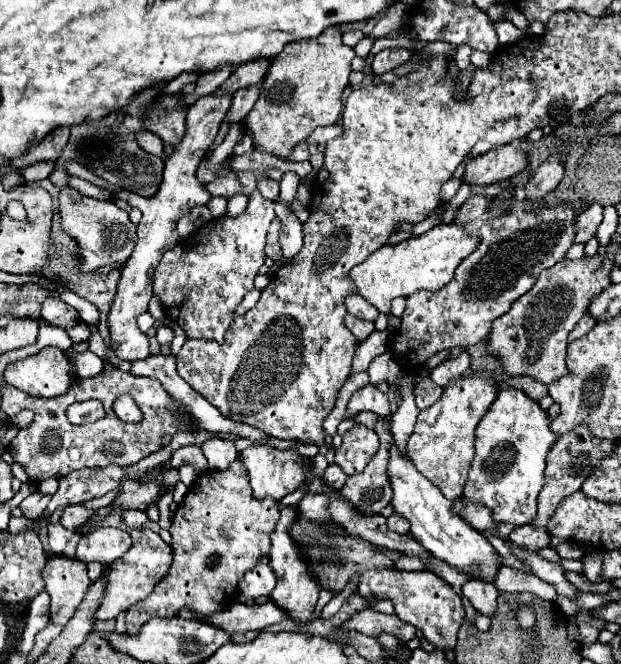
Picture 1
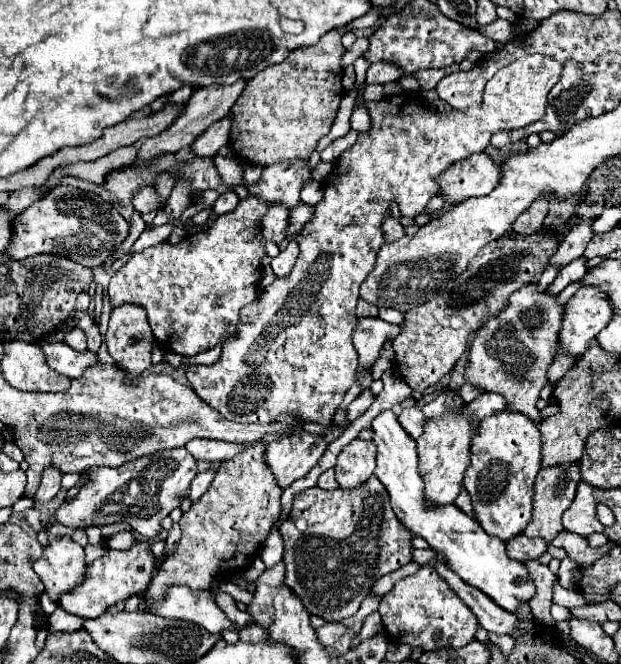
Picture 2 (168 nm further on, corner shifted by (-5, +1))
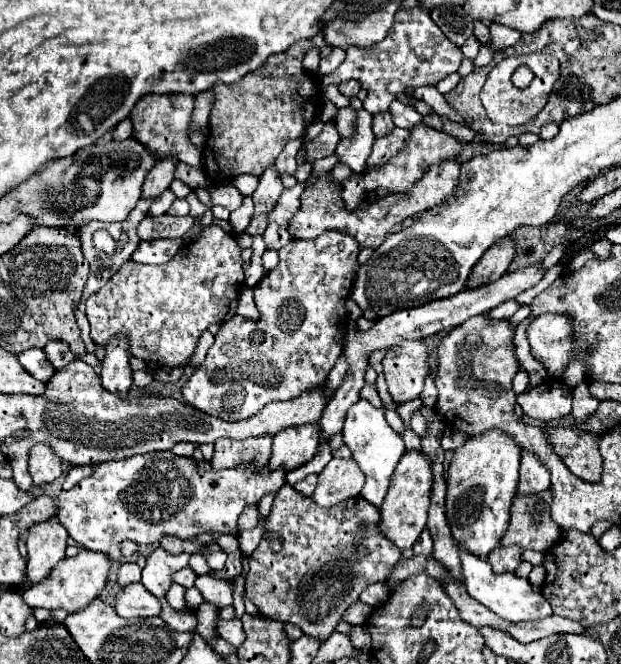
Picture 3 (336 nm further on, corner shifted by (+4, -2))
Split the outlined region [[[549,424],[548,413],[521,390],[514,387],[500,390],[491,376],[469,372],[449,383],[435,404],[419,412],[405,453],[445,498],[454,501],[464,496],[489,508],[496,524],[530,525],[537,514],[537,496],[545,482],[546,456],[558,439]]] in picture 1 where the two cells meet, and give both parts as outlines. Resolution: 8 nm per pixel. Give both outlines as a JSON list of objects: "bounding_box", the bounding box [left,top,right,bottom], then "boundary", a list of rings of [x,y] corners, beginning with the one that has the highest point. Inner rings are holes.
[{"bounding_box":[406,372,499,501],"boundary":[[[469,372],[449,383],[443,389],[441,398],[417,415],[415,427],[406,444],[406,457],[451,501],[463,494],[475,453],[475,431],[499,391],[491,376]]]},{"bounding_box":[462,387,558,527],"boundary":[[[514,387],[500,390],[487,413],[481,418],[475,431],[475,453],[462,496],[472,503],[489,508],[496,524],[508,523],[514,527],[530,525],[536,516],[537,496],[545,482],[546,456],[558,439],[550,431],[549,424],[548,413],[539,407],[538,402]]]}]

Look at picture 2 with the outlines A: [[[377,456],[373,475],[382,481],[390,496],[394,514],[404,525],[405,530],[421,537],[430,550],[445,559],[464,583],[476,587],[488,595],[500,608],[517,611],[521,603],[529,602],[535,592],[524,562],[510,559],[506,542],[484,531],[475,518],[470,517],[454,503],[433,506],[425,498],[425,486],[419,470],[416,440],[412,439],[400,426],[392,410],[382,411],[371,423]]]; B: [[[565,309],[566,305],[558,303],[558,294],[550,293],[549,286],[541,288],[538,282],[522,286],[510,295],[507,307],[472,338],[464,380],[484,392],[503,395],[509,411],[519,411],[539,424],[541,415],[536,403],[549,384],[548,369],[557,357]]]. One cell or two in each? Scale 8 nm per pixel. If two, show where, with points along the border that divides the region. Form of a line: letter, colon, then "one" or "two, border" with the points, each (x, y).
A: one
B: one

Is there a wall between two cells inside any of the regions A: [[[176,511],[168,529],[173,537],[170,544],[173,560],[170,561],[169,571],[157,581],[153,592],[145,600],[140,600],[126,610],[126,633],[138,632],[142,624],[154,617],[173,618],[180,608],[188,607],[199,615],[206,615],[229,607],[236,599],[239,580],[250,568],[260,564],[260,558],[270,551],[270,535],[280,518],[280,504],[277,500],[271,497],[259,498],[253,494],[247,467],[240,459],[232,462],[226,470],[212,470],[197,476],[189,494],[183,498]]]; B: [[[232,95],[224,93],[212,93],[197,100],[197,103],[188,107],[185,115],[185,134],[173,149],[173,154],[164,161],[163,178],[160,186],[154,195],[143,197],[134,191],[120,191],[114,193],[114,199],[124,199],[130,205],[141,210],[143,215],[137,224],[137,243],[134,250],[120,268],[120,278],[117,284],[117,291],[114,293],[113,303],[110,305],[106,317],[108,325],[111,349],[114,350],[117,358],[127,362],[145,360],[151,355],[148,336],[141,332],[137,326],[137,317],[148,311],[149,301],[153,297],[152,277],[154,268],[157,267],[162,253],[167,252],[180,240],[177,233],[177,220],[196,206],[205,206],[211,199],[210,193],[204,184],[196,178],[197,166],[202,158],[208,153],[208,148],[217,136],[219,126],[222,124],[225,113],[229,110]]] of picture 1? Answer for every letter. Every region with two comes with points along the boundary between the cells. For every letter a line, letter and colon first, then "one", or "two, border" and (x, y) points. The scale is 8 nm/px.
A: one
B: one

